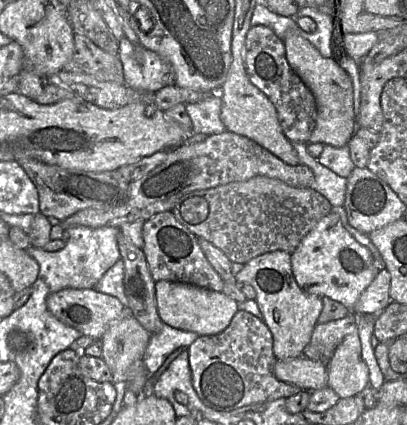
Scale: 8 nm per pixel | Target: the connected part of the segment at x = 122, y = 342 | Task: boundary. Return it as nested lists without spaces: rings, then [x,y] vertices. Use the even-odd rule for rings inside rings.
[[[130,314],[113,322],[100,339],[102,359],[113,375],[113,382],[126,382],[127,373],[137,360],[143,359],[151,334]]]

